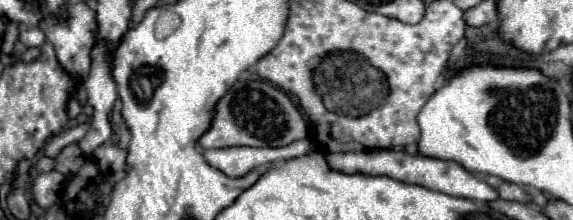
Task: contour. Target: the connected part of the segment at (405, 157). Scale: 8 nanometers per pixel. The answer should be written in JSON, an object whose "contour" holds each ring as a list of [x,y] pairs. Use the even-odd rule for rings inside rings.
{"contour":[[[359,151],[359,153],[329,153],[327,161],[333,169],[343,171],[343,173],[371,173],[371,175],[385,175],[403,183],[415,183],[423,185],[427,189],[435,189],[453,197],[467,197],[475,201],[493,201],[497,199],[497,191],[489,187],[483,179],[477,179],[473,173],[463,169],[455,161],[443,161],[435,157],[425,157],[425,155],[409,155],[407,151]]]}

